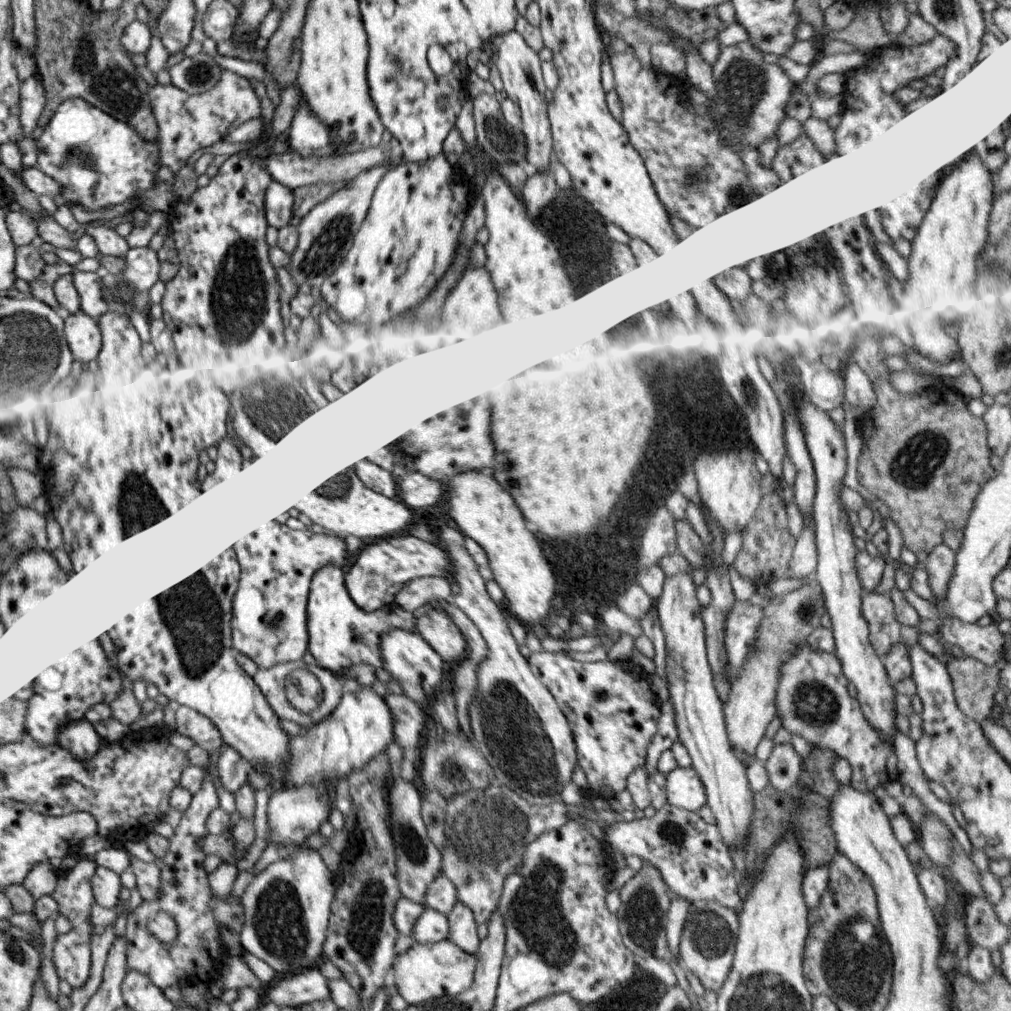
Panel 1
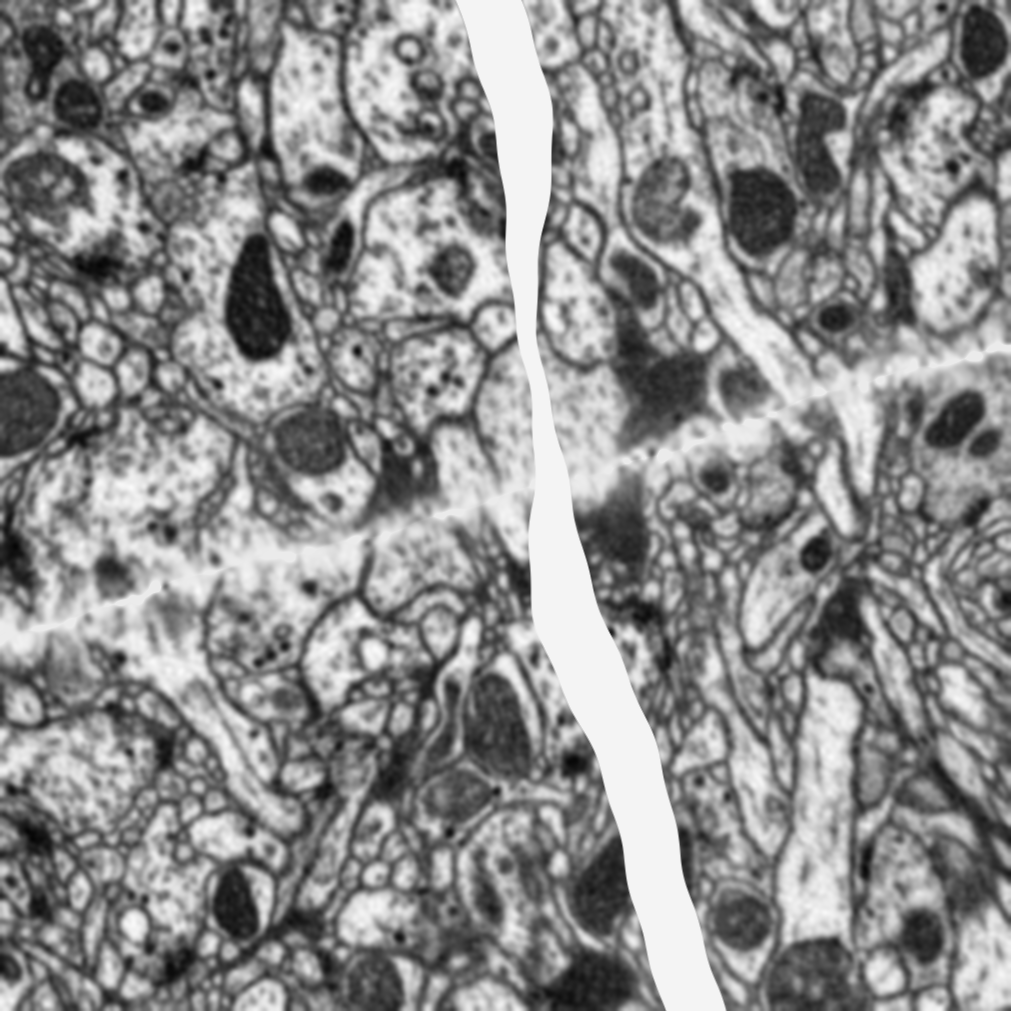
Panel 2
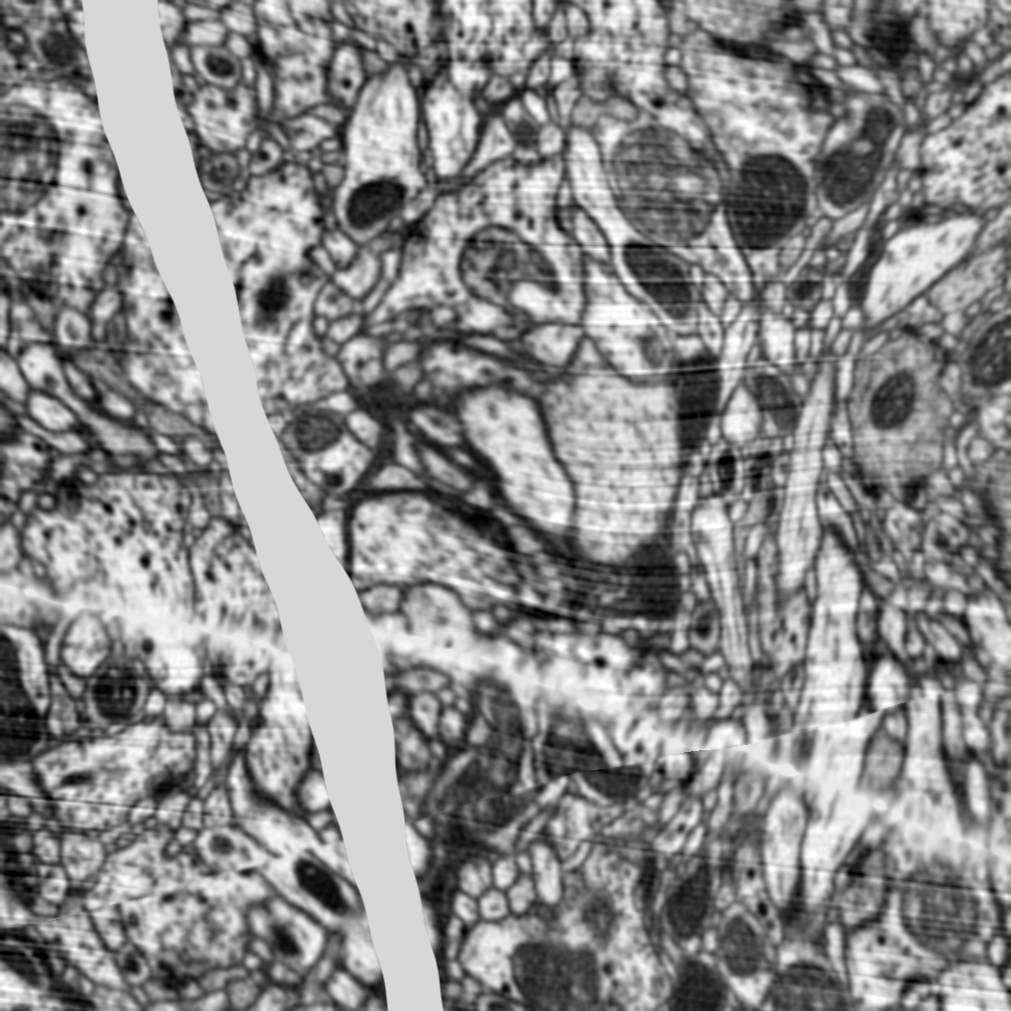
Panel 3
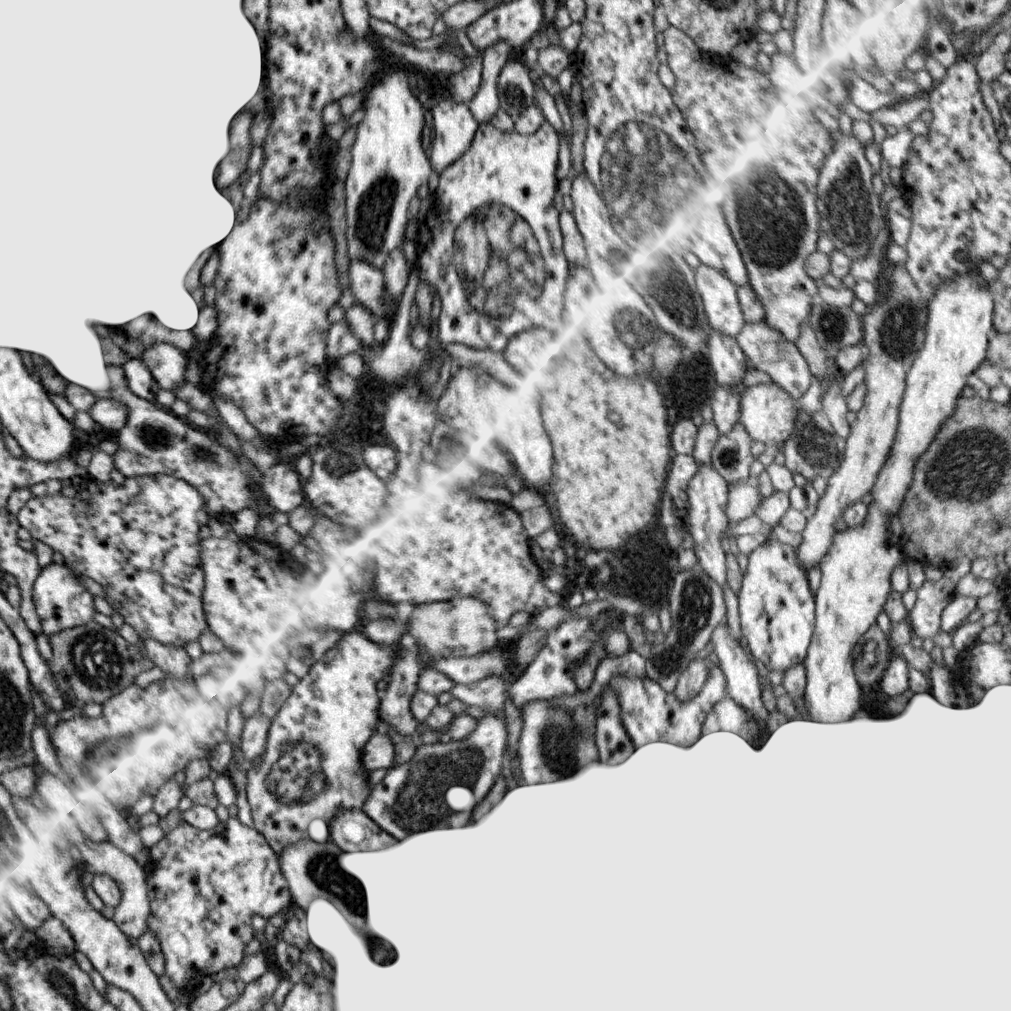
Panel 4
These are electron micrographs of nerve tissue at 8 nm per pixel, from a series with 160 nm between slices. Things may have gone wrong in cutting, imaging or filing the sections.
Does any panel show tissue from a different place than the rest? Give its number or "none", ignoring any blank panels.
none

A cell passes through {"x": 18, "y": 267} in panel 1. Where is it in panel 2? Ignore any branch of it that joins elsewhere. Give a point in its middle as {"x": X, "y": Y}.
{"x": 34, "y": 314}

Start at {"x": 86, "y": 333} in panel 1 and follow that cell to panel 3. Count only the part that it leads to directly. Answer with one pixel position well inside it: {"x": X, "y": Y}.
{"x": 49, "y": 413}

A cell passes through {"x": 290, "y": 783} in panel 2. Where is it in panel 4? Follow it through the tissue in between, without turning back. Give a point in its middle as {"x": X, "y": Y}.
{"x": 379, "y": 754}

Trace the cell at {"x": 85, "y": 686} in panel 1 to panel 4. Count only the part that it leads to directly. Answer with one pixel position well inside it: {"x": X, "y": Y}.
{"x": 63, "y": 602}

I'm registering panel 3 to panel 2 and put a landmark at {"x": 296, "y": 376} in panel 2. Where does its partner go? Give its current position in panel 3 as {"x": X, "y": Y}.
{"x": 288, "y": 376}

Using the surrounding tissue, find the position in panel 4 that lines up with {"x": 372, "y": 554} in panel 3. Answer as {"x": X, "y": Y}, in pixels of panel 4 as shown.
{"x": 396, "y": 579}

